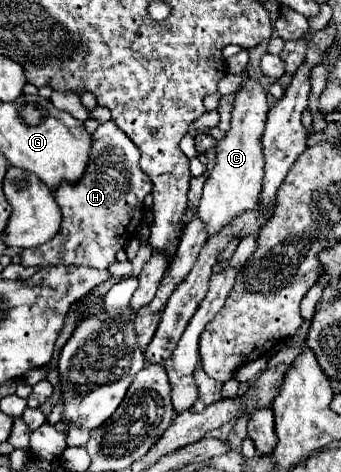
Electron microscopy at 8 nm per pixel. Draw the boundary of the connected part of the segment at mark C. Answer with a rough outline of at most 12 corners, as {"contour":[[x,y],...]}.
{"contour":[[250,75],[198,205],[208,235],[258,201],[268,93]]}

